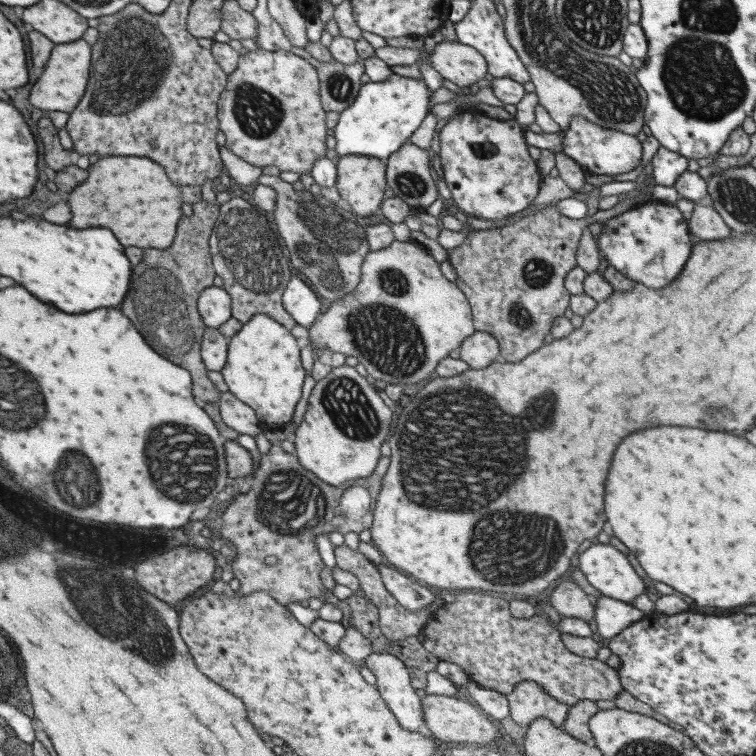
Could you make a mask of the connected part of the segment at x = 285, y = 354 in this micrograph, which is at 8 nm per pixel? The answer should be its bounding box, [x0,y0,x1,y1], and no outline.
[220,313,306,425]

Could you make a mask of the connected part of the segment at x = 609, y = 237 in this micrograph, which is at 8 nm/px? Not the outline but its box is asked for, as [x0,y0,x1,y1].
[594,201,691,290]

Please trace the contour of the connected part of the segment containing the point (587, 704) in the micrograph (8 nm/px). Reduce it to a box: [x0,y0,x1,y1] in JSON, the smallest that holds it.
[561,700,598,743]

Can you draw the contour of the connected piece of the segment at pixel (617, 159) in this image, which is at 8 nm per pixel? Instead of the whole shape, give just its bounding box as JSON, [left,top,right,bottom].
[563,117,641,174]

